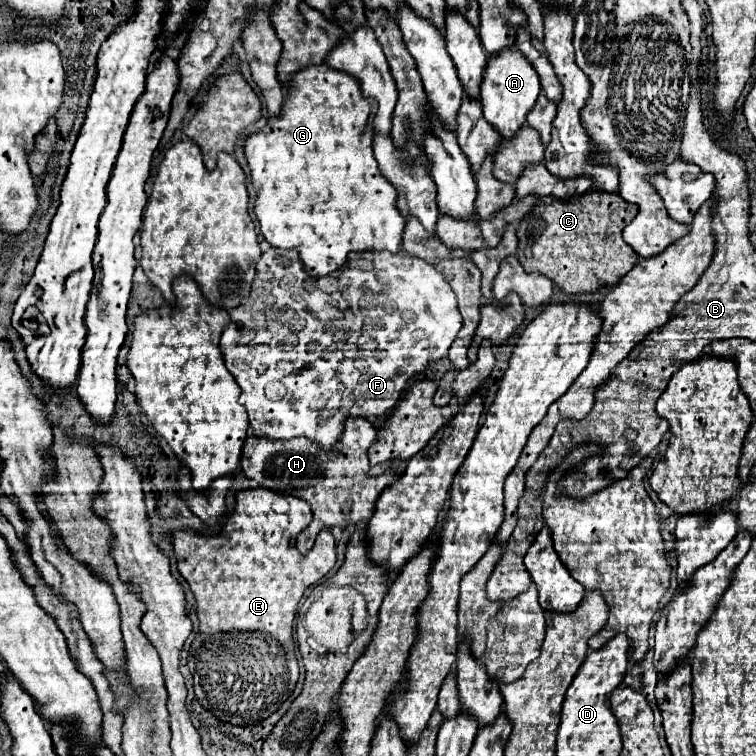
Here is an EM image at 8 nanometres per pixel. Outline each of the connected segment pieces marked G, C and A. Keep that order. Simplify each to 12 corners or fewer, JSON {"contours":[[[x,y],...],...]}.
{"contours":[[[322,63],[244,141],[272,247],[314,277],[402,247],[376,101]],[[618,193],[536,199],[518,261],[566,293],[616,283],[638,255]],[[516,47],[488,57],[484,117],[514,137],[540,81]]]}

